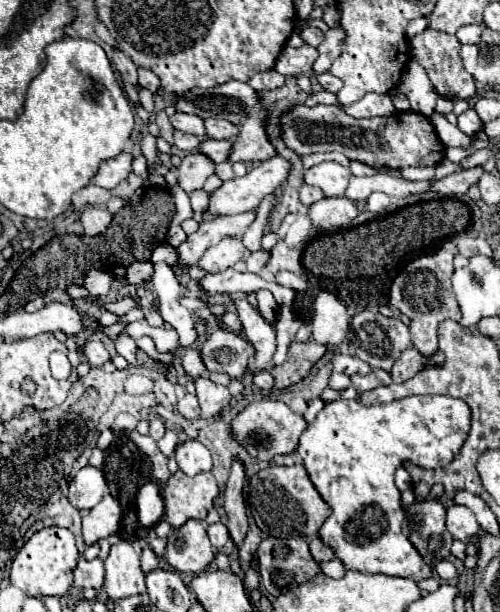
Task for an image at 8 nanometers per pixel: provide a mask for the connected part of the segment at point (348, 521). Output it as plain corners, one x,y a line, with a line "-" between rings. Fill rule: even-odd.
413,395
401,401
369,405
369,407
357,399
353,401
339,399
325,403
325,407
315,417
315,421
303,431
297,453
303,459
311,483
319,491
321,499
331,507
331,515
321,525
317,535
327,547
333,549
335,557
343,563
345,569
409,577
413,581
431,577
429,565
425,565
425,561
411,545
411,541
401,533
403,503
401,503
401,491
397,489
393,475
403,461
411,461
415,465
431,465
431,467
449,465
459,455
459,449
467,439
469,427
471,427
471,417
467,403
449,395
427,395
427,397

